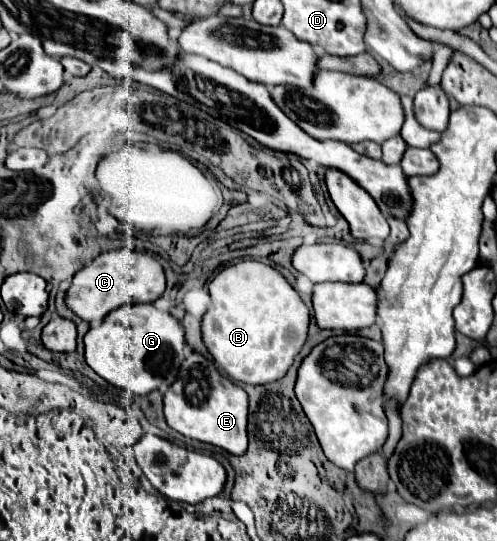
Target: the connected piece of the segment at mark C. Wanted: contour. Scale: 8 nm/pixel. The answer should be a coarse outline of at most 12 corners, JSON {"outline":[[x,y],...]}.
{"outline":[[129,247],[95,257],[65,293],[101,323],[119,305],[153,303],[163,267]]}

